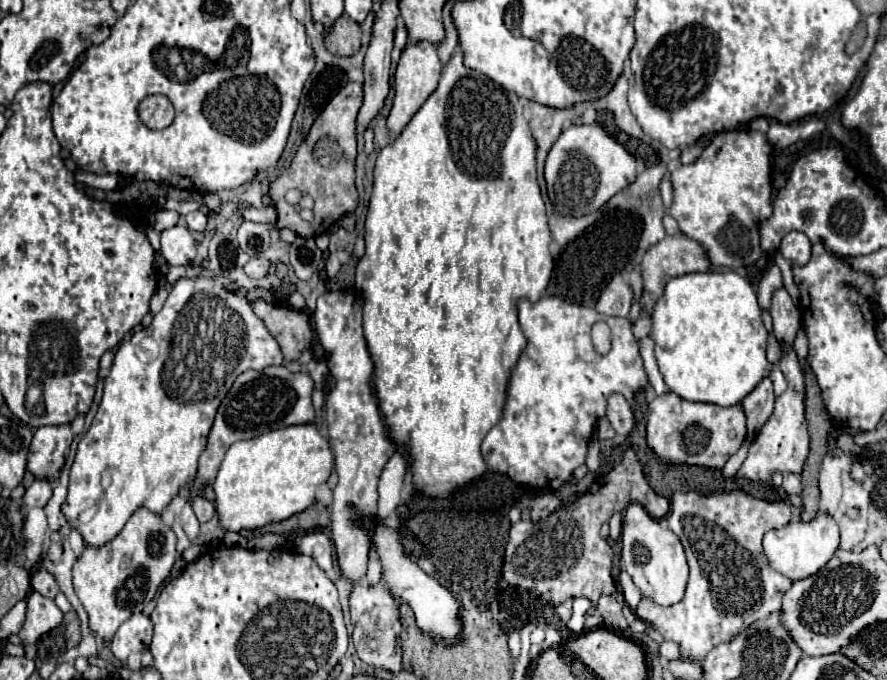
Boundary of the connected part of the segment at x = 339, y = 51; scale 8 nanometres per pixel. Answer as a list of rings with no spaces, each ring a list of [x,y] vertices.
[[[342,16],[338,24],[334,24],[334,28],[324,34],[324,42],[326,48],[336,56],[354,56],[362,46],[360,36],[362,36],[360,26],[348,16]]]

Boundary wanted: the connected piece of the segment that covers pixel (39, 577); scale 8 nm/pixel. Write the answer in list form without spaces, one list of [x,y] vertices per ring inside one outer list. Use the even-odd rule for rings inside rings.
[[[40,568],[38,572],[32,574],[30,586],[32,586],[32,590],[40,592],[46,598],[54,598],[58,594],[58,584],[56,584],[54,576],[50,576],[50,572],[46,572],[44,568]]]

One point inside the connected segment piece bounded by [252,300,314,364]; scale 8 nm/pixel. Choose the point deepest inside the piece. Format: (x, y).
(291, 328)

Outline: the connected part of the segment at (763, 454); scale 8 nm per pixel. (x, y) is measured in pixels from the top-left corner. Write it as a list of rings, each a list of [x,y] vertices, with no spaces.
[[[792,346],[786,348],[784,358],[780,360],[780,368],[788,380],[788,390],[776,398],[774,414],[768,420],[768,424],[762,428],[762,432],[756,436],[756,440],[750,444],[748,458],[744,460],[742,468],[736,474],[738,478],[768,482],[772,480],[774,472],[780,472],[780,474],[802,472],[802,464],[808,456],[808,430],[806,430],[806,418],[804,418],[804,374]]]

